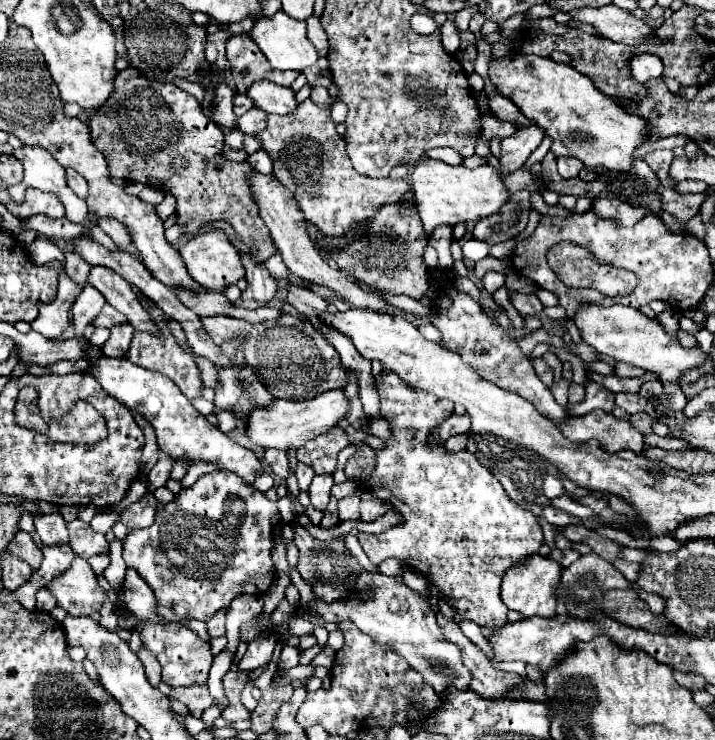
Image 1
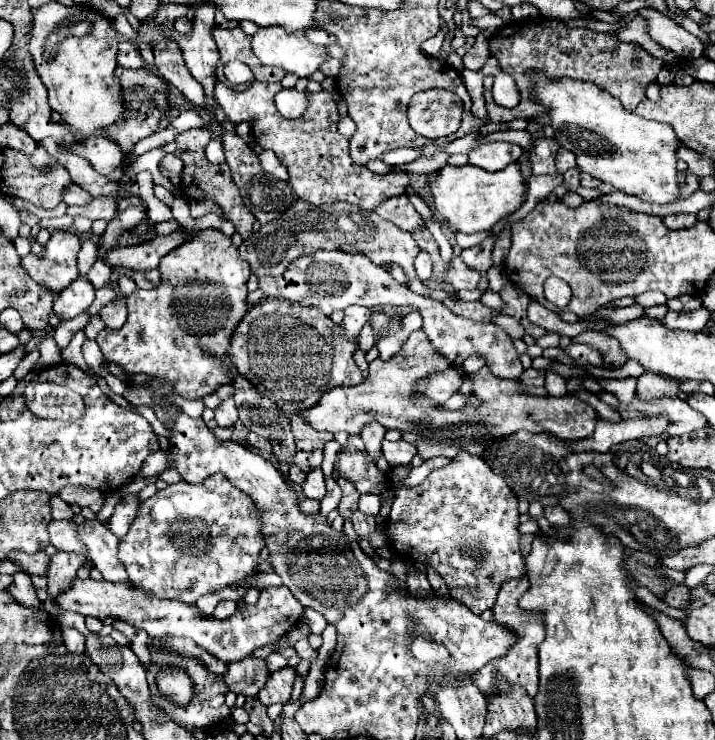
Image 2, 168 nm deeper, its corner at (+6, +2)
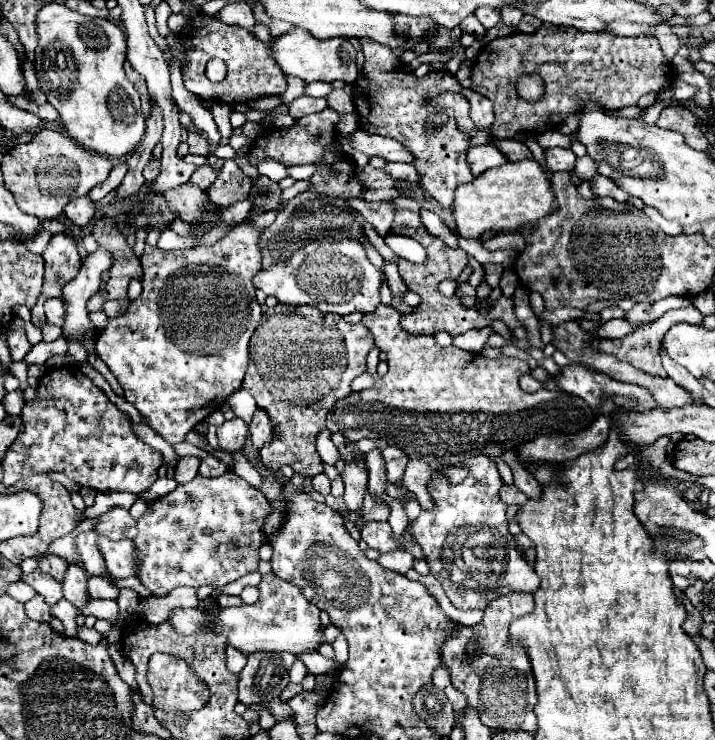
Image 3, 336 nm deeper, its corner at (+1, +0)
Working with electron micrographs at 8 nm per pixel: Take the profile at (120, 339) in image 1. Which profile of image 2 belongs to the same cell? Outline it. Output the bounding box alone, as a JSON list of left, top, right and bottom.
[100,297,128,329]

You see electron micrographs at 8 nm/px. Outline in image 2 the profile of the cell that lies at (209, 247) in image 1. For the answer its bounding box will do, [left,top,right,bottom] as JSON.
[96,229,250,427]

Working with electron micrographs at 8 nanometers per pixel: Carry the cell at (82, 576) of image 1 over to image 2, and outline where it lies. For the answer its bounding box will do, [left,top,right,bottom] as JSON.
[56,579,304,663]

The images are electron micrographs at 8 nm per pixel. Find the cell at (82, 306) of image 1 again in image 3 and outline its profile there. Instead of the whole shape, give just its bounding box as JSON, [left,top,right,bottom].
[45,297,65,327]

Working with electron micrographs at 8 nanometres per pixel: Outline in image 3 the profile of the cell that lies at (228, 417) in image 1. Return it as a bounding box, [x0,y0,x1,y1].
[225,453,261,487]

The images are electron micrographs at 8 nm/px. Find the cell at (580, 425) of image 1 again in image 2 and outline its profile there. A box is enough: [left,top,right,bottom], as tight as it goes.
[300,331,596,461]

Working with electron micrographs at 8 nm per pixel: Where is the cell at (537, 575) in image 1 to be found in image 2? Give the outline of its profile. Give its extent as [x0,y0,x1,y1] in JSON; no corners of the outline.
[472,579,544,699]

